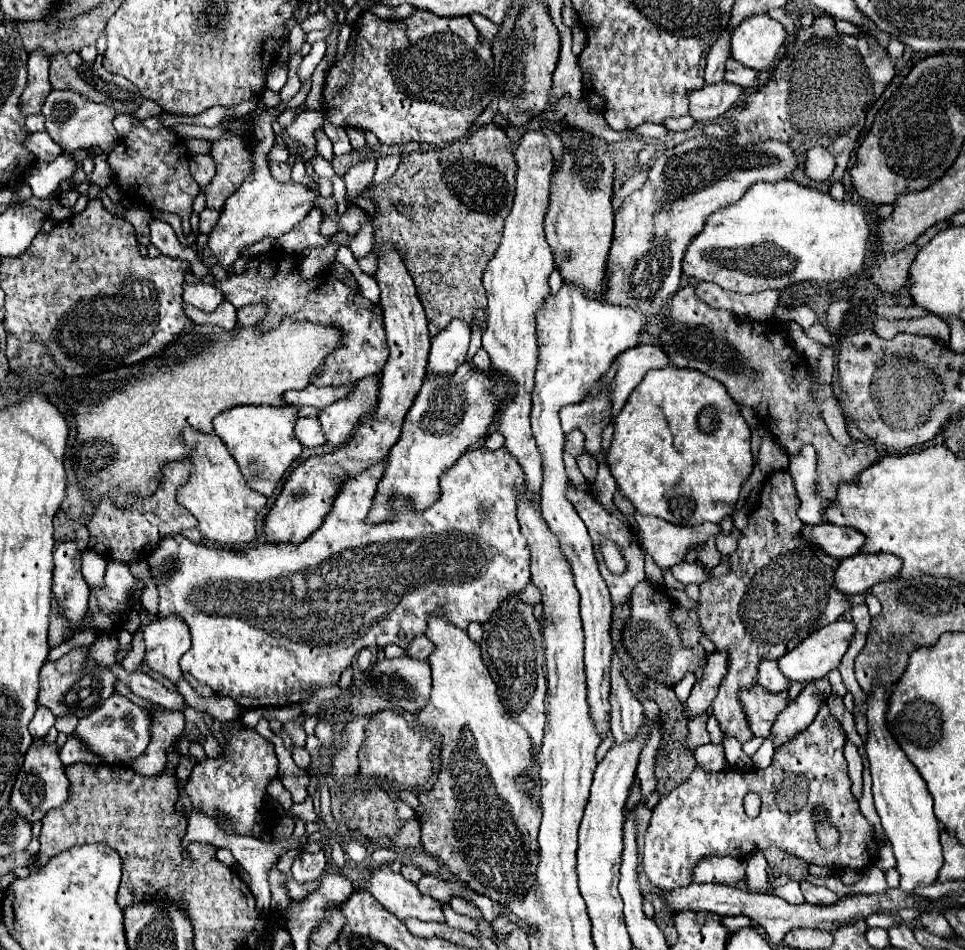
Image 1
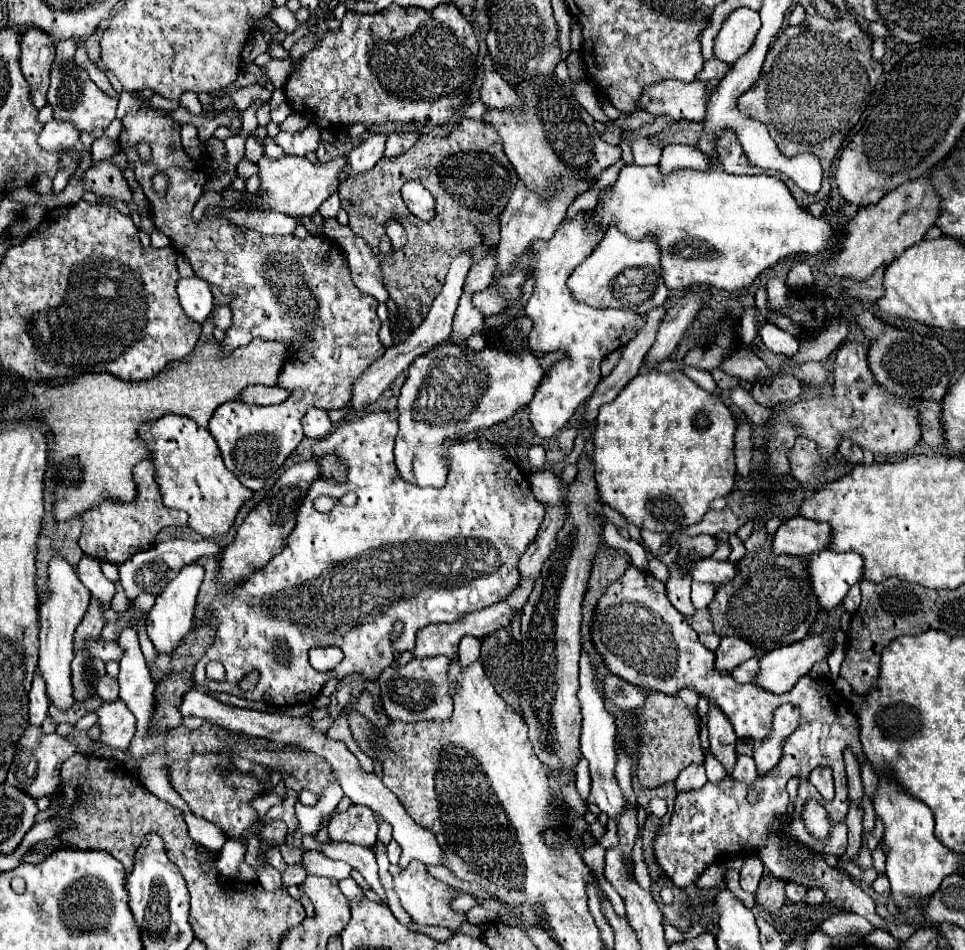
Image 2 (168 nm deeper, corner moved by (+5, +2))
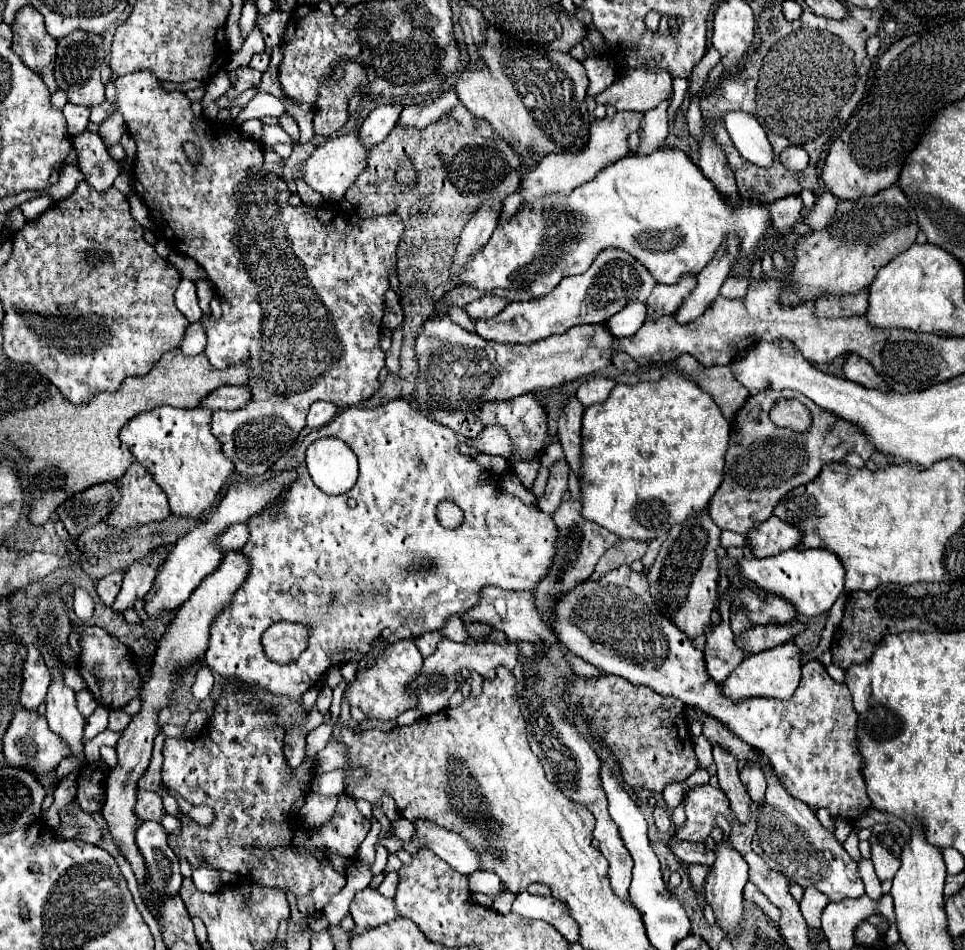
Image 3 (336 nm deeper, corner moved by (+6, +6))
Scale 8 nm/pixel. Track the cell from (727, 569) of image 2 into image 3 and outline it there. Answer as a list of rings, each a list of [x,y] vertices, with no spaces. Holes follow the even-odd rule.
[[[785,550],[779,556],[769,558],[741,558],[731,560],[723,556],[717,560],[719,572],[729,576],[743,576],[753,580],[763,590],[773,590],[773,594],[783,594],[783,598],[791,598],[795,602],[799,616],[817,616],[829,612],[833,602],[843,592],[845,584],[845,566],[843,562],[829,550]]]

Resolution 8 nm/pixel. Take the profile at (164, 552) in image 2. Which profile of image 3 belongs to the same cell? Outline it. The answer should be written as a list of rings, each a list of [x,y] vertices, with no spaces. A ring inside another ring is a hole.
[[[231,524],[217,536],[217,548],[221,548],[223,552],[243,548],[247,538],[249,538],[249,528],[245,524]]]

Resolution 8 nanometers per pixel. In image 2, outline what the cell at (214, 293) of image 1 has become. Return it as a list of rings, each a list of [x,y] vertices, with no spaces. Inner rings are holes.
[[[192,276],[192,278],[180,278],[178,280],[178,296],[180,306],[188,318],[202,324],[214,306],[214,298],[210,292],[210,284]]]

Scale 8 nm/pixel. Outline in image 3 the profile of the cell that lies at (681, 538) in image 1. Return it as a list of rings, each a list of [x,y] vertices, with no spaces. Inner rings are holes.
[[[765,390],[749,396],[731,424],[731,440],[725,456],[727,476],[711,498],[709,516],[721,530],[747,536],[749,530],[771,518],[773,508],[789,490],[811,482],[821,472],[823,464],[841,462],[847,452],[857,452],[863,460],[869,460],[875,452],[875,446],[859,426],[851,426],[847,420],[835,416],[833,412],[819,408],[799,392]],[[779,398],[797,398],[809,408],[813,416],[813,426],[809,432],[797,434],[771,422],[769,410]]]

